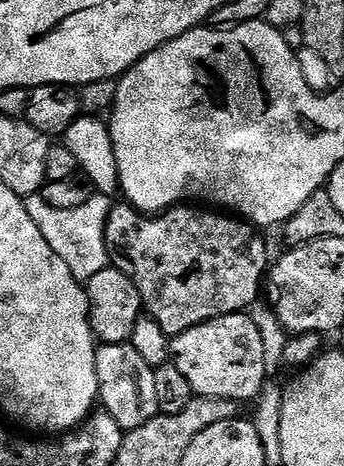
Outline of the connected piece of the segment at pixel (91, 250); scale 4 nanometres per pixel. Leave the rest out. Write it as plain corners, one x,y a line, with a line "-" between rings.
104,192
94,193
87,204
80,208
51,208
47,200
43,200
41,193
32,194
25,199
27,212
31,212
31,220
39,224
39,232
43,232
43,240
55,248
55,256
71,268
71,276
82,284
87,284
95,272
103,272
110,265
107,244
105,243
105,225
111,209
110,195

